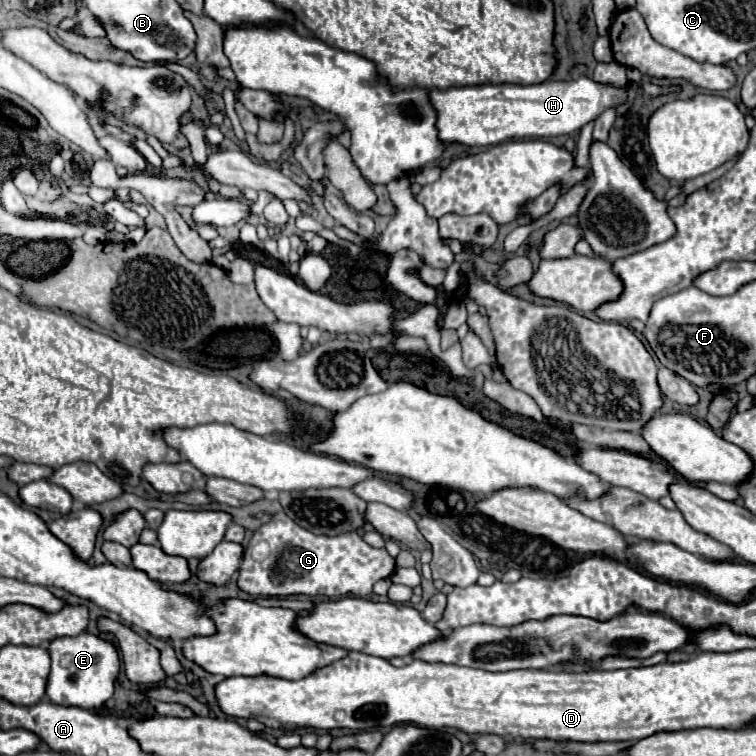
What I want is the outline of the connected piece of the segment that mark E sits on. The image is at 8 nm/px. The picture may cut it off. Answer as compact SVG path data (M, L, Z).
M81 633L77 637L59 637L57 641L51 641L49 653L51 675L47 695L51 703L93 711L113 695L115 677L119 673L119 655L109 641L89 633Z

